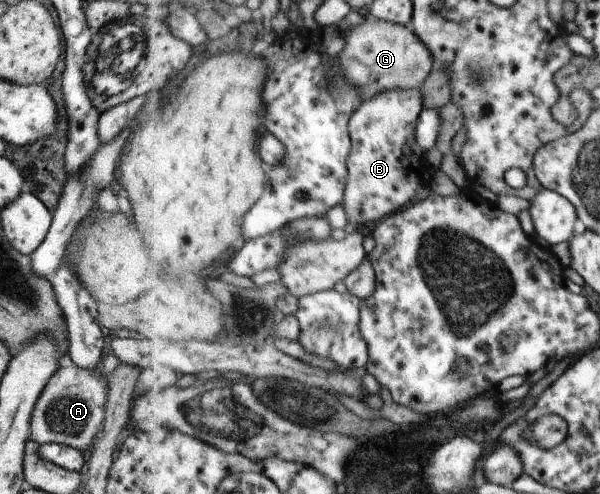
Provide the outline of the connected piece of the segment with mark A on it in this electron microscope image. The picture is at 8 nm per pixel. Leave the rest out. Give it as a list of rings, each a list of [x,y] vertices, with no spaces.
[[[77,365],[59,367],[43,387],[31,413],[29,441],[36,445],[55,443],[82,452],[100,430],[107,399],[107,377],[99,369],[89,371]]]

